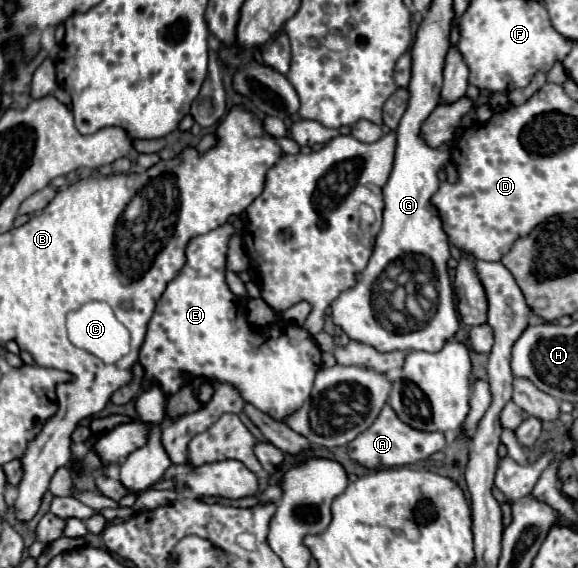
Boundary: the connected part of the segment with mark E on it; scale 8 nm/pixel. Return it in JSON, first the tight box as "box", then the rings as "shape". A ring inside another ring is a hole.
{"box":[138,223,322,421],"shape":[[[226,223],[214,233],[188,241],[186,263],[156,303],[140,347],[138,361],[144,367],[142,389],[160,383],[164,395],[174,395],[184,385],[184,373],[206,377],[212,383],[236,387],[246,403],[282,421],[310,395],[314,375],[322,365],[320,349],[312,335],[296,323],[278,321],[268,327],[254,327],[248,321],[244,303],[228,289],[224,277],[228,243],[236,233],[234,225]]]}

